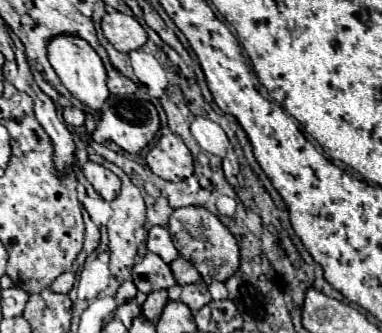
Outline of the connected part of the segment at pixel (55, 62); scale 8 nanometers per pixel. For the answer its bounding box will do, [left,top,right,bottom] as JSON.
[48,33,108,111]

